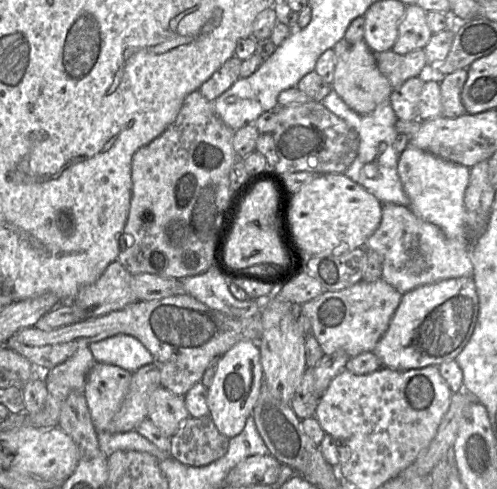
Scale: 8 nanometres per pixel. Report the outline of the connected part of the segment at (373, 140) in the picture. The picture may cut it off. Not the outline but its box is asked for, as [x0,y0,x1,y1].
[320,89,409,206]

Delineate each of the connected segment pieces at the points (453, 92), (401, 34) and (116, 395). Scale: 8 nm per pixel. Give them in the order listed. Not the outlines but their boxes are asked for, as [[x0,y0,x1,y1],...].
[[439,69,466,118],[392,4,432,54],[84,362,133,433]]

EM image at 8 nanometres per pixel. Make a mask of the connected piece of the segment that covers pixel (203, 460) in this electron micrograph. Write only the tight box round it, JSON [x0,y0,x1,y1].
[169,415,229,466]

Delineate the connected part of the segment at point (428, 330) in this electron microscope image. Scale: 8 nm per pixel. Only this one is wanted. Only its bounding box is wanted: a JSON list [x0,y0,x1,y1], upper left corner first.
[373,277,479,371]

